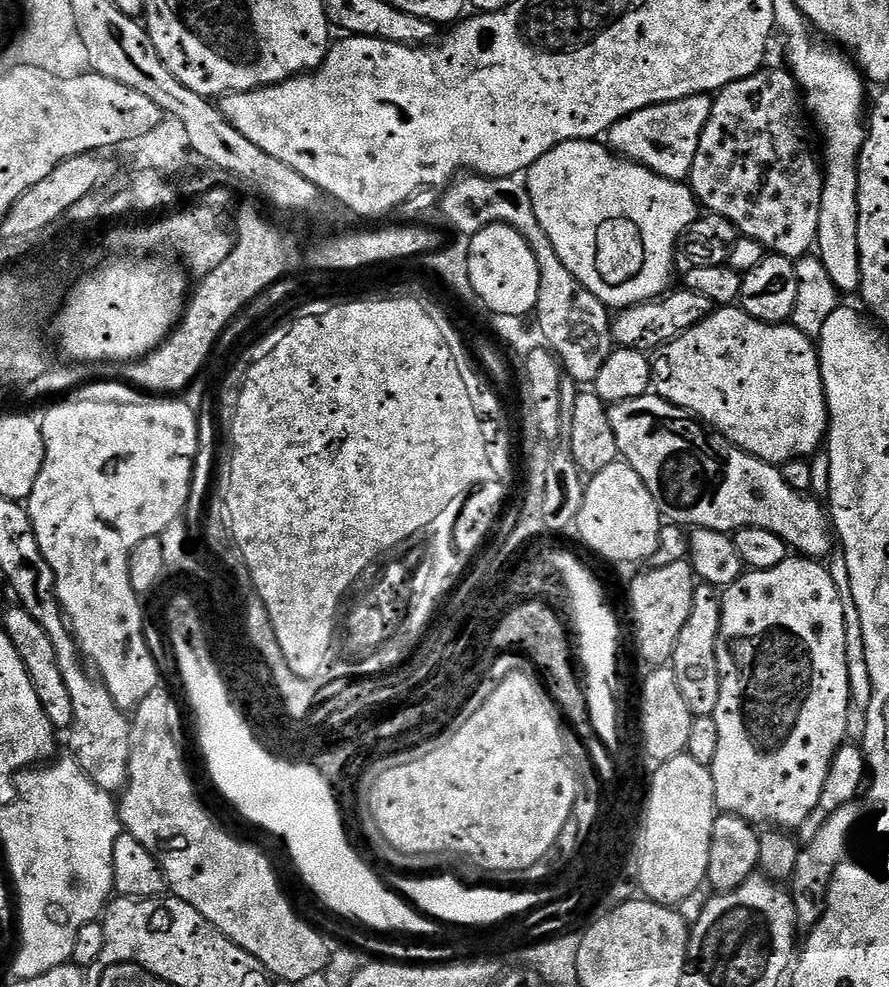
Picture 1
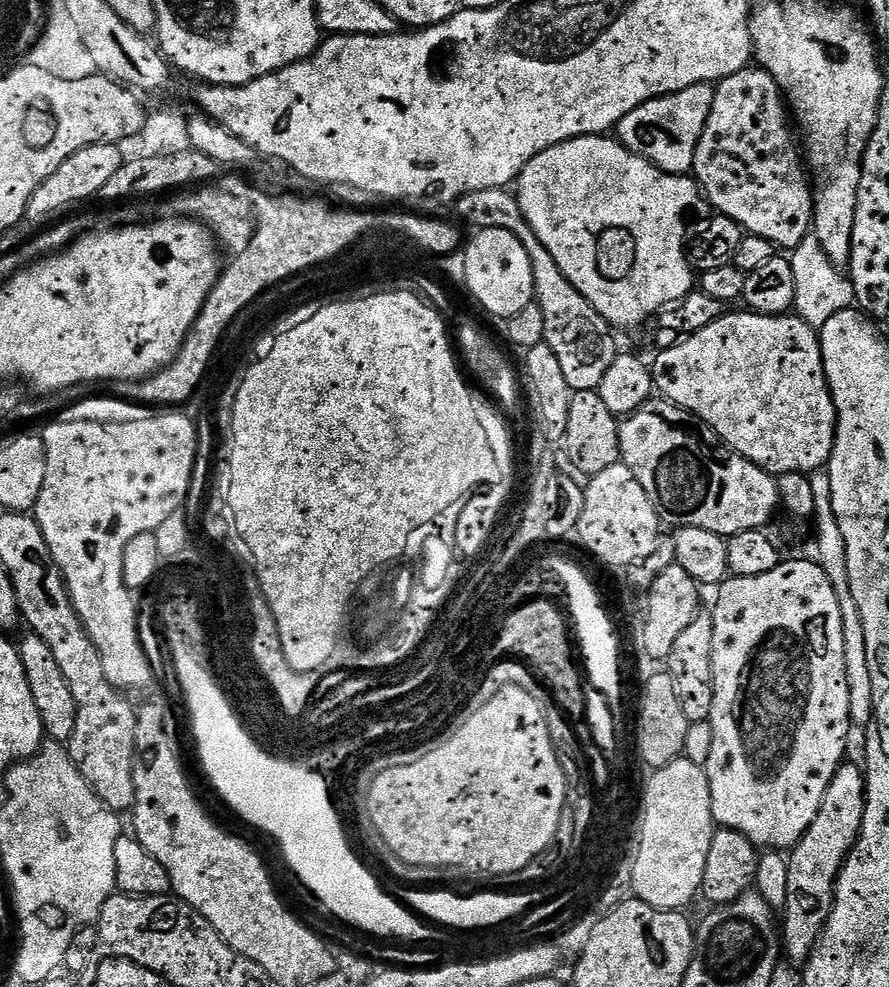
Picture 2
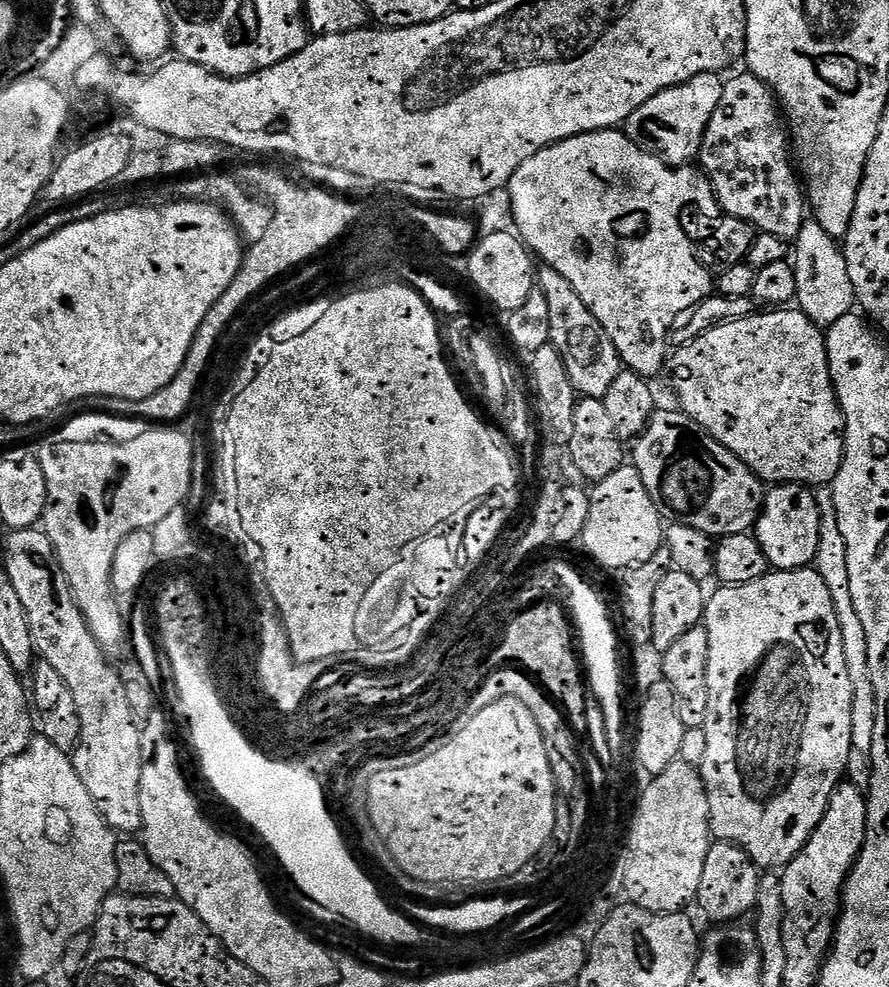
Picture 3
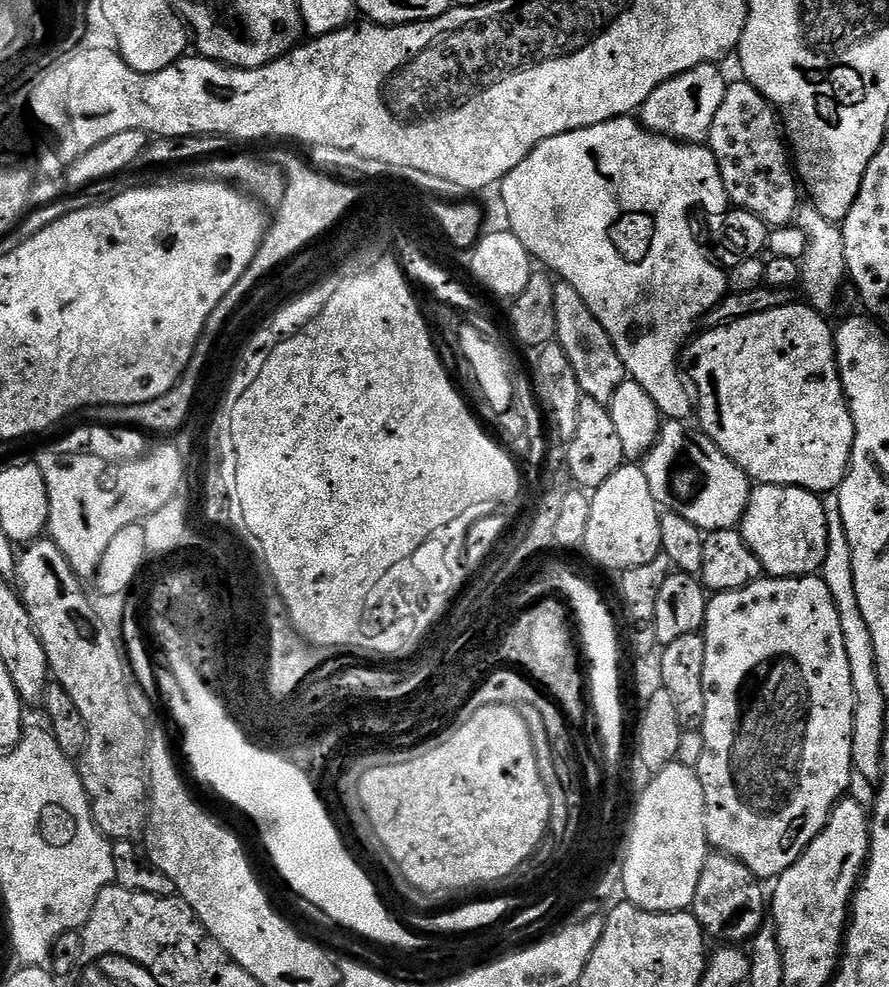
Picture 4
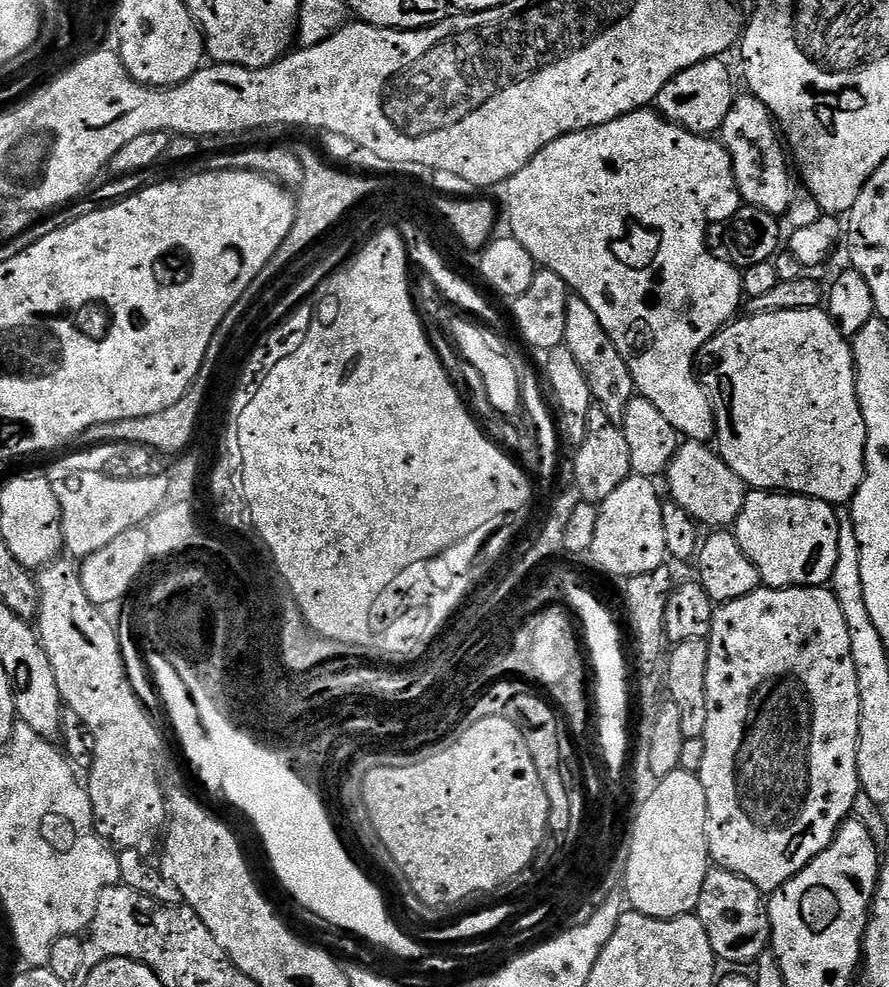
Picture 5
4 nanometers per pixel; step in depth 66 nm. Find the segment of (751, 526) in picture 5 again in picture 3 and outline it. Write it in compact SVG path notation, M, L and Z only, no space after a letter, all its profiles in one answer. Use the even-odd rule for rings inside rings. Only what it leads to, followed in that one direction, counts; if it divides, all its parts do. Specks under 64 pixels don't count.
M777 484L769 487L764 498L764 508L756 520L754 535L773 569L789 572L795 568L809 567L818 554L818 540L820 538L820 511L815 491L802 484Z

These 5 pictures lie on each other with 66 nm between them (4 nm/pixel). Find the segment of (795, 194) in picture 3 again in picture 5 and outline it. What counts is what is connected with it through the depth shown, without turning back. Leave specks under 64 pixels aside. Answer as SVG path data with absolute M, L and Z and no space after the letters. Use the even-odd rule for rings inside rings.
M737 95L733 99L730 114L726 114L722 122L718 139L730 154L734 182L738 186L741 201L747 207L761 208L780 218L787 213L794 199L794 176L790 171L790 160L786 155L781 133L768 113L767 106L754 95L743 95Z

